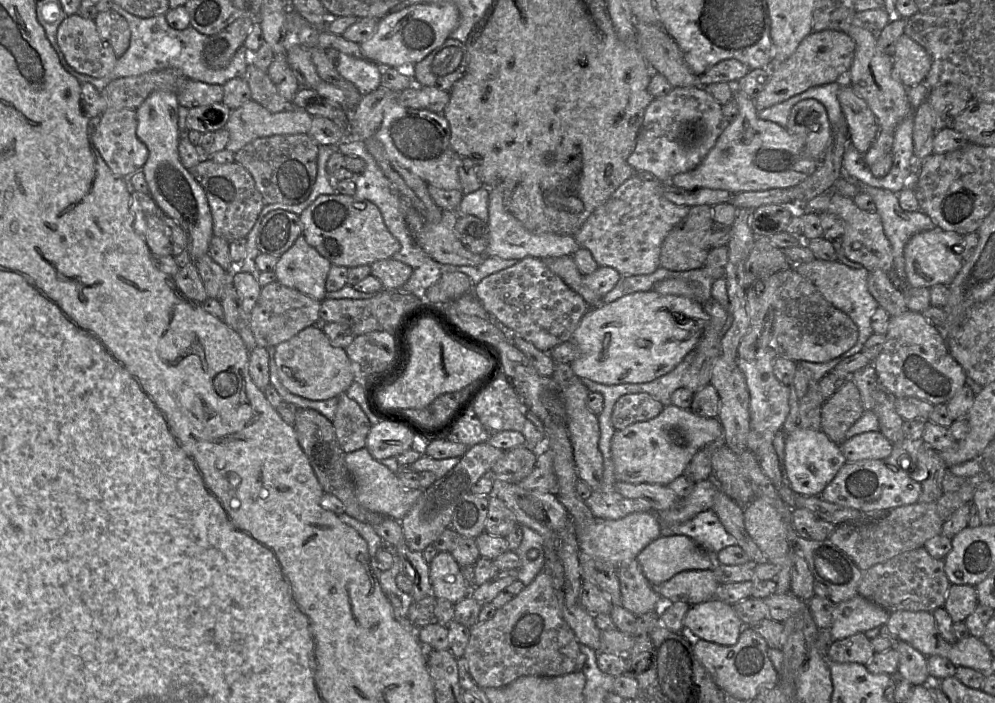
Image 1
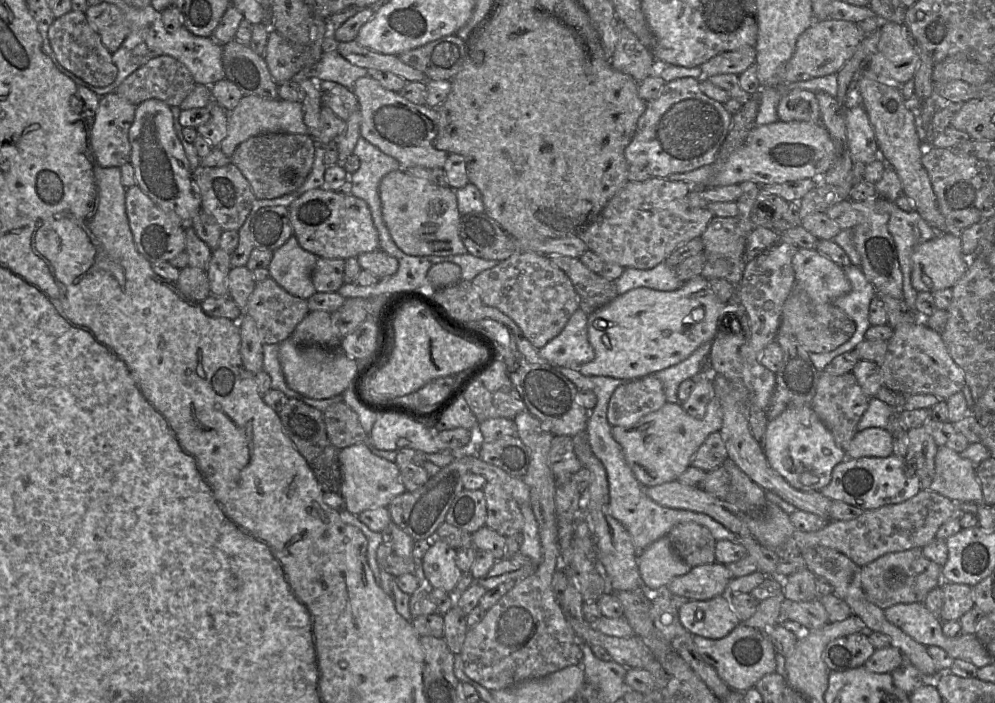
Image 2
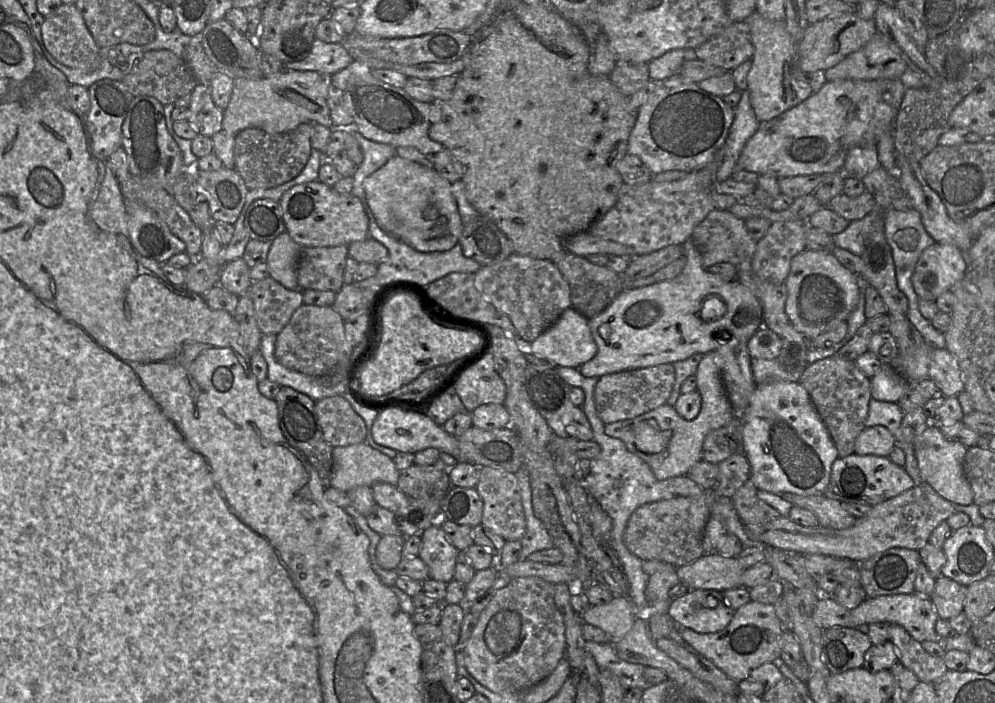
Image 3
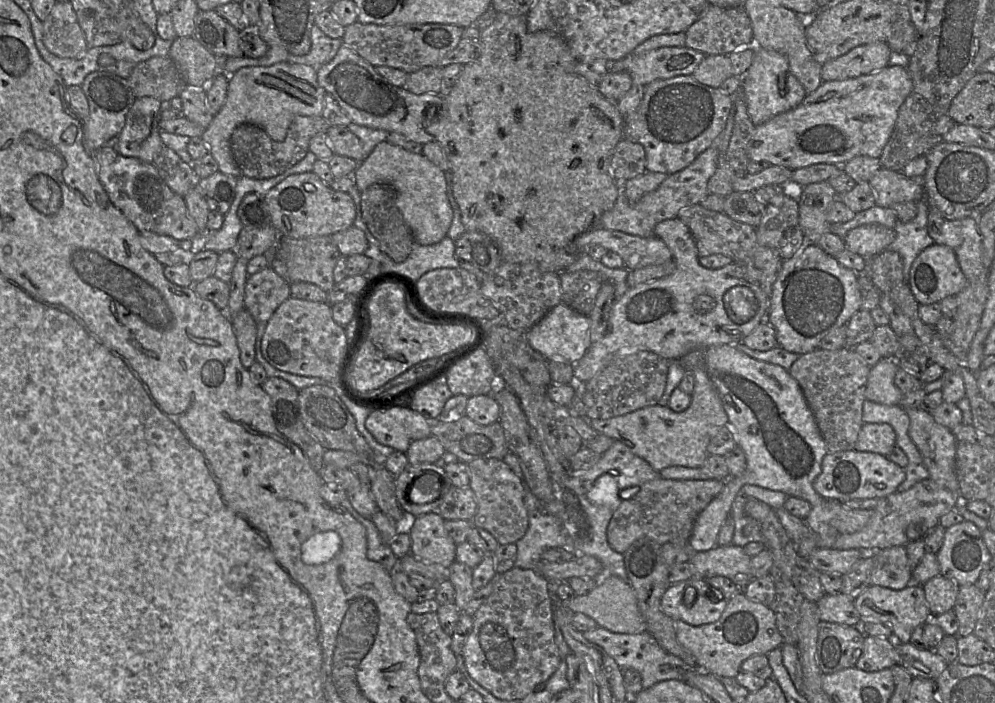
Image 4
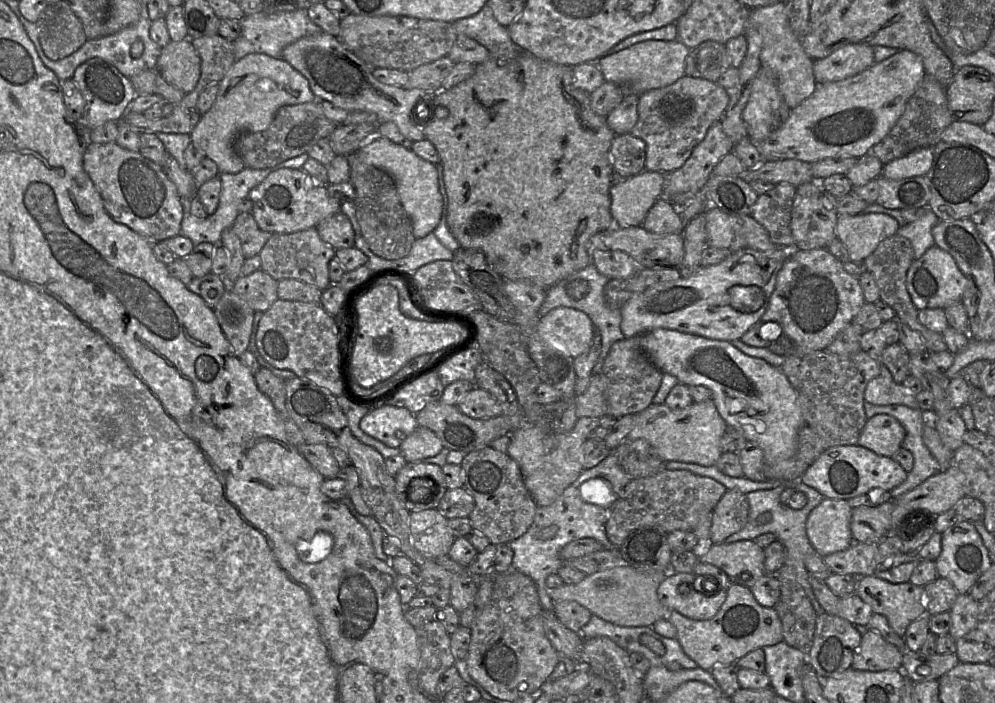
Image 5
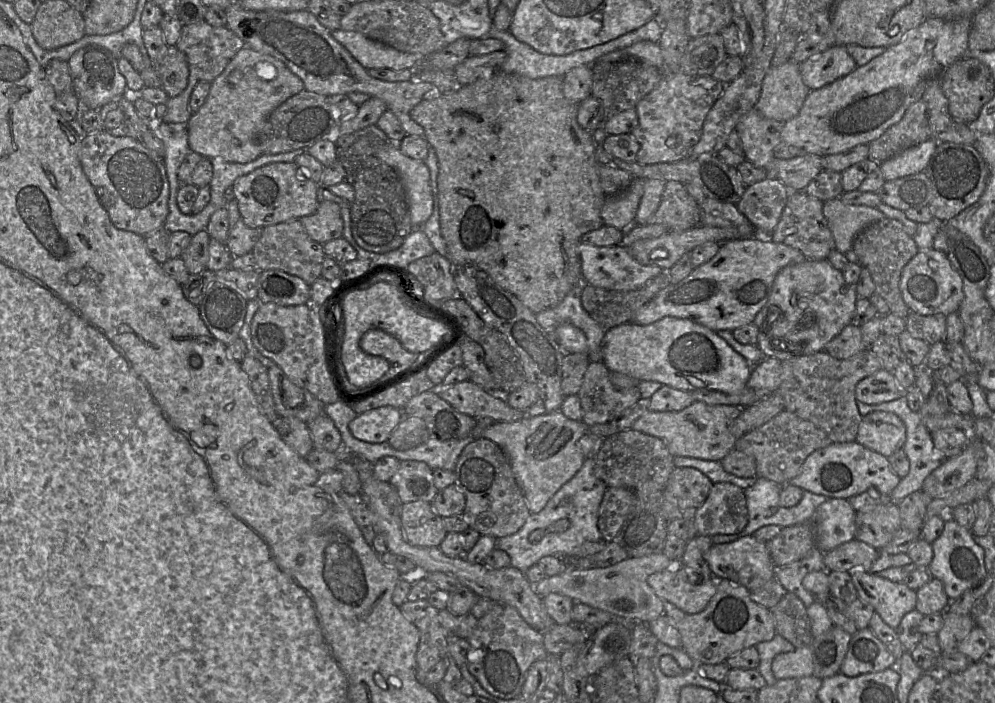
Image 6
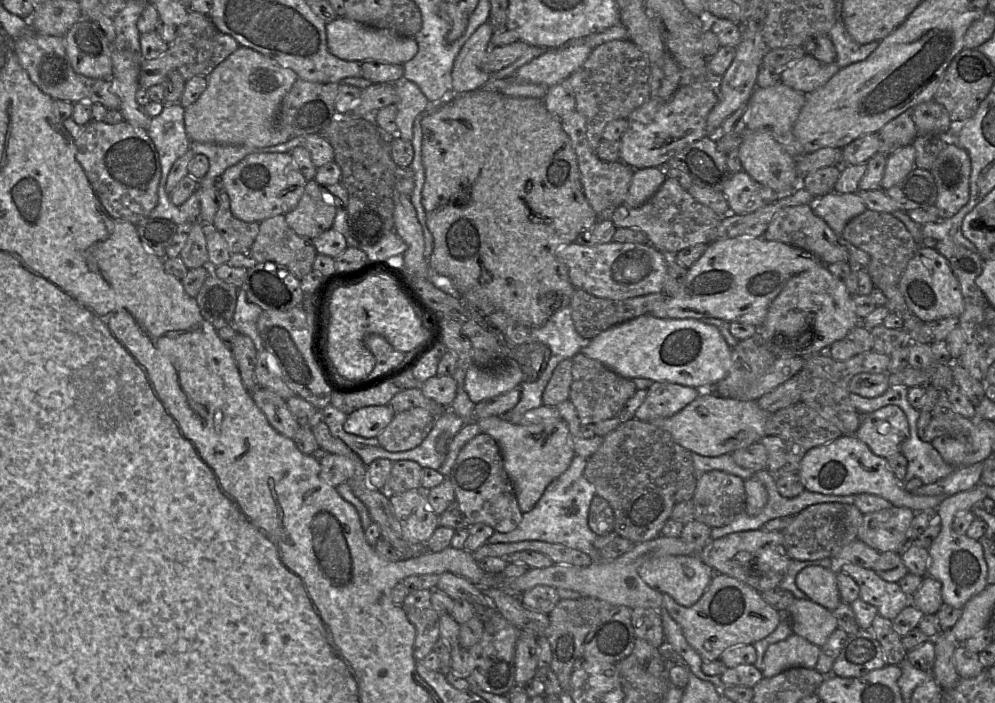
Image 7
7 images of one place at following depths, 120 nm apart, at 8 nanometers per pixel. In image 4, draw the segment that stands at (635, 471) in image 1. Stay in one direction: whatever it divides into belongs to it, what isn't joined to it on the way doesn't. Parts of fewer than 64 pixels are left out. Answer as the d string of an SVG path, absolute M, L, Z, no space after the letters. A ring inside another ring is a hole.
M696 368L693 373L695 387L691 404L682 412L657 404L609 419L588 419L588 423L597 432L626 444L659 473L670 466L702 467L709 456L707 447L711 438L722 427L729 425L729 419L705 368Z

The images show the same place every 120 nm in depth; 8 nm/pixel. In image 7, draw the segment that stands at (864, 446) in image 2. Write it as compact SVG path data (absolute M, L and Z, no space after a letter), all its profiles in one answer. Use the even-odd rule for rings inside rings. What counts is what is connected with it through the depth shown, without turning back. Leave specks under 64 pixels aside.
M895 405L862 415L860 427L855 434L875 455L886 460L902 454L903 445L909 435L907 416Z

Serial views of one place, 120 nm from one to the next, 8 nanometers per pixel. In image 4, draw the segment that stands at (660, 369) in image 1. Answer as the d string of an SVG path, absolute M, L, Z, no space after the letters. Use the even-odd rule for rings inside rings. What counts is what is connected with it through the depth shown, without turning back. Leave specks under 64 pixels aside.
M679 217L659 222L655 226L654 233L671 250L673 260L676 262L676 270L667 277L629 288L621 298L615 301L611 308L605 334L600 340L592 343L582 359L574 365L574 376L577 381L587 383L608 364L615 354L629 354L646 350L668 360L678 360L693 350L724 344L737 345L759 324L766 321L769 297L762 290L757 279L757 271L753 266L747 266L743 262L732 262L718 269L703 267L699 262L700 256L695 239L688 226ZM702 295L713 299L711 310L700 310L699 297Z

